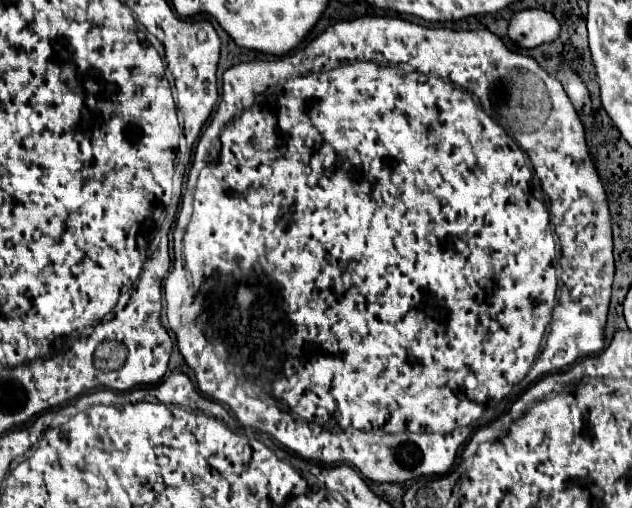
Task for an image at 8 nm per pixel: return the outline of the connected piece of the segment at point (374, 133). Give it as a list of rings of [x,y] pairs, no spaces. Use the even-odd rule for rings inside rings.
[[[364,16],[364,18],[358,18],[358,20],[352,20],[352,22],[338,22],[338,24],[334,24],[334,26],[330,26],[330,28],[326,28],[326,30],[324,30],[324,32],[322,32],[322,34],[320,34],[320,36],[316,36],[316,38],[314,38],[314,40],[312,40],[312,42],[308,42],[308,46],[306,46],[306,48],[304,48],[304,50],[296,50],[296,52],[294,52],[294,54],[290,54],[290,56],[284,56],[284,58],[276,58],[276,60],[256,60],[256,62],[242,62],[242,64],[238,64],[238,66],[232,66],[232,68],[228,68],[228,70],[226,70],[226,72],[224,72],[224,76],[222,76],[222,98],[220,98],[220,104],[218,104],[218,110],[216,110],[216,114],[214,114],[214,116],[212,116],[212,122],[210,122],[210,126],[208,126],[208,128],[206,128],[206,130],[204,130],[204,134],[202,134],[202,138],[200,138],[200,142],[198,142],[198,146],[196,146],[196,154],[194,154],[194,161],[193,161],[193,162],[192,162],[192,167],[191,167],[191,168],[190,168],[190,172],[189,172],[189,173],[188,173],[188,176],[187,176],[187,181],[186,181],[186,189],[184,189],[184,190],[183,190],[183,194],[182,194],[182,205],[181,205],[181,206],[180,206],[180,209],[179,209],[179,212],[178,212],[178,215],[177,215],[177,217],[176,217],[176,221],[175,221],[175,227],[174,227],[174,270],[172,270],[172,272],[170,272],[170,276],[168,276],[168,278],[166,278],[166,286],[164,286],[164,296],[166,296],[166,318],[168,318],[168,326],[170,326],[170,330],[172,330],[172,332],[174,332],[174,334],[176,334],[176,342],[178,342],[178,348],[180,348],[180,352],[182,352],[182,356],[184,356],[184,360],[186,360],[186,364],[188,364],[188,366],[190,366],[190,368],[192,368],[192,370],[194,370],[194,374],[196,374],[196,380],[198,380],[198,388],[200,388],[200,390],[202,390],[202,392],[204,392],[204,394],[208,394],[208,396],[212,396],[212,398],[214,398],[214,400],[218,400],[218,402],[222,402],[222,404],[226,404],[226,406],[228,406],[228,408],[230,408],[230,410],[232,410],[232,412],[234,412],[234,414],[236,414],[236,418],[238,418],[238,420],[240,420],[240,424],[244,424],[244,426],[250,426],[250,427],[252,427],[252,428],[254,428],[254,429],[256,429],[256,430],[262,430],[262,432],[265,432],[265,433],[267,433],[267,434],[269,434],[269,435],[270,435],[270,436],[273,436],[273,438],[274,438],[274,439],[275,439],[275,440],[276,440],[276,441],[278,441],[278,442],[279,442],[279,443],[280,443],[280,444],[282,444],[282,446],[284,446],[284,447],[285,447],[285,448],[287,448],[287,449],[288,449],[288,450],[290,450],[290,451],[292,451],[292,452],[294,452],[294,453],[296,453],[296,454],[300,454],[300,456],[302,456],[302,458],[306,458],[306,460],[312,460],[312,462],[320,462],[320,464],[322,464],[322,462],[324,462],[324,464],[348,464],[348,466],[354,466],[354,468],[356,468],[356,470],[358,470],[358,472],[362,472],[362,476],[366,476],[366,478],[368,478],[368,480],[374,480],[374,482],[400,482],[400,484],[402,484],[402,482],[408,482],[408,480],[412,480],[412,478],[418,478],[418,476],[440,476],[440,474],[446,474],[446,472],[448,472],[448,470],[450,470],[450,468],[452,468],[452,464],[454,464],[454,460],[456,460],[456,452],[458,452],[458,450],[460,450],[460,446],[462,446],[462,444],[464,444],[464,442],[466,442],[466,440],[468,440],[468,436],[470,436],[470,434],[468,434],[468,428],[460,428],[460,432],[452,432],[452,430],[454,430],[454,428],[456,428],[456,426],[474,426],[474,424],[478,424],[478,426],[482,426],[482,424],[488,424],[488,422],[490,422],[490,420],[494,420],[494,418],[496,418],[496,416],[498,416],[498,414],[500,414],[500,410],[498,410],[498,406],[500,406],[500,404],[498,404],[498,402],[502,402],[502,400],[504,400],[504,398],[506,398],[506,396],[508,396],[508,394],[510,394],[510,392],[512,392],[512,386],[514,386],[514,384],[518,384],[518,382],[520,382],[520,380],[522,380],[522,378],[524,378],[524,376],[526,376],[526,374],[528,374],[528,368],[530,368],[530,366],[532,366],[532,360],[534,360],[534,358],[536,358],[536,354],[538,354],[538,350],[540,350],[540,340],[542,340],[542,338],[544,338],[544,348],[542,348],[542,350],[540,350],[540,353],[539,353],[539,355],[538,355],[538,356],[537,356],[537,358],[536,358],[536,362],[534,362],[534,366],[532,366],[532,368],[531,368],[531,370],[530,370],[530,371],[529,371],[529,374],[528,374],[528,375],[527,375],[527,377],[526,377],[526,378],[525,378],[525,379],[524,379],[524,380],[523,380],[523,381],[522,381],[522,383],[521,383],[521,385],[525,385],[525,386],[527,386],[527,385],[529,385],[529,384],[530,384],[530,383],[533,383],[533,382],[535,382],[535,381],[536,381],[536,380],[538,380],[538,378],[540,378],[540,376],[544,376],[544,375],[547,375],[547,374],[550,374],[550,372],[558,372],[558,370],[560,370],[560,368],[566,368],[566,366],[570,366],[570,364],[574,364],[574,362],[576,362],[576,360],[578,360],[578,358],[584,358],[584,356],[590,356],[590,354],[596,354],[596,352],[600,352],[600,350],[602,350],[602,348],[604,348],[604,326],[606,326],[606,314],[608,314],[608,304],[610,304],[610,290],[612,290],[612,278],[614,278],[614,256],[612,256],[612,230],[610,230],[610,212],[608,212],[608,202],[606,202],[606,192],[604,192],[604,186],[602,186],[602,180],[600,180],[600,176],[598,176],[598,172],[596,172],[596,168],[594,168],[594,162],[592,162],[592,158],[590,158],[590,154],[588,154],[588,148],[586,148],[586,140],[584,140],[584,128],[582,128],[582,122],[580,122],[580,118],[578,118],[578,114],[576,114],[576,110],[574,110],[574,106],[572,106],[572,104],[570,104],[570,100],[568,100],[568,96],[566,96],[566,92],[564,92],[564,88],[562,88],[562,84],[560,84],[560,82],[558,82],[558,80],[556,80],[556,78],[552,78],[552,76],[550,76],[550,74],[546,74],[546,72],[544,72],[544,70],[542,70],[542,68],[540,68],[540,66],[538,66],[538,62],[536,62],[536,60],[534,60],[534,58],[530,58],[530,56],[524,56],[524,54],[518,54],[518,52],[510,52],[510,50],[508,50],[508,48],[506,48],[506,46],[504,46],[504,42],[502,42],[502,40],[500,40],[500,38],[498,38],[498,36],[496,36],[496,34],[492,34],[492,32],[488,32],[488,30],[450,30],[450,28],[426,28],[426,26],[420,26],[420,24],[414,24],[414,22],[408,22],[408,20],[402,20],[402,18],[378,18],[378,16]],[[466,90],[468,90],[468,92],[472,92],[472,94],[474,94],[474,96],[476,96],[476,98],[478,98],[478,100],[480,100],[480,104],[482,104],[482,106],[480,106],[480,104],[476,104],[476,102],[474,102],[474,100],[472,100],[472,96],[470,96],[470,94],[468,94],[468,92],[466,92]],[[214,138],[220,138],[220,144],[217,144],[217,145],[216,145],[216,148],[214,148],[214,150],[212,150],[212,146],[210,146],[210,144],[212,144],[212,140],[214,140]],[[544,194],[546,194],[546,196],[548,196],[548,200],[550,200],[550,212],[552,212],[552,220],[554,220],[554,232],[556,232],[556,236],[558,236],[558,240],[560,240],[560,252],[562,252],[562,256],[560,256],[560,266],[562,266],[562,276],[560,276],[560,282],[562,282],[562,286],[560,286],[560,300],[558,300],[558,304],[556,304],[556,270],[554,270],[554,262],[556,262],[556,244],[554,244],[554,232],[552,232],[552,224],[550,224],[550,212],[548,212],[548,208],[546,208],[546,196],[544,196]],[[280,316],[284,316],[284,344],[280,344]],[[300,340],[302,340],[302,342],[304,342],[304,344],[308,344],[308,362],[306,362],[306,364],[304,364],[304,366],[296,366],[296,368],[292,368],[292,370],[290,370],[290,372],[288,372],[288,370],[286,370],[286,368],[284,368],[284,366],[286,366],[286,362],[288,362],[288,358],[284,358],[284,364],[282,364],[282,366],[280,366],[280,368],[278,368],[278,370],[276,370],[276,362],[278,362],[278,360],[280,360],[280,358],[278,358],[278,356],[280,356],[280,352],[286,352],[286,354],[288,354],[288,352],[292,352],[292,354],[294,354],[294,352],[298,352],[298,350],[300,350],[300,346],[298,346],[298,344],[300,344]]]

